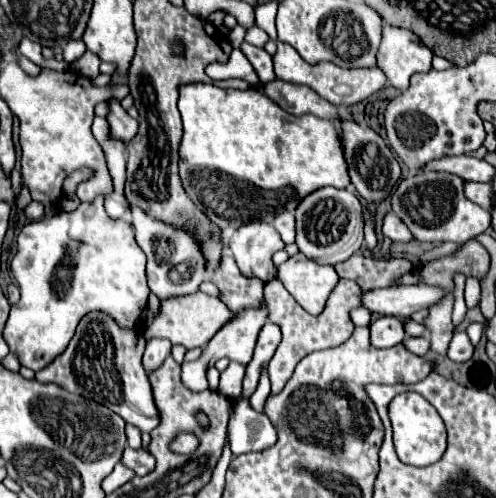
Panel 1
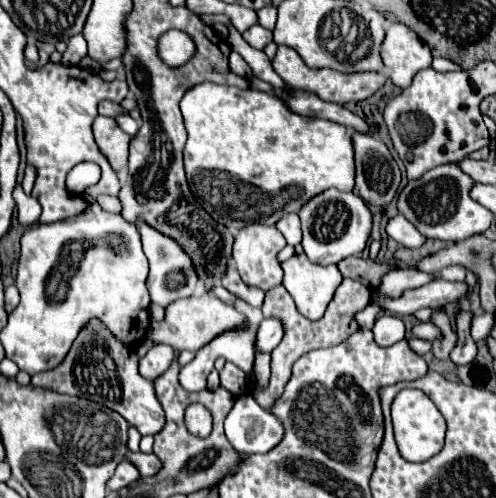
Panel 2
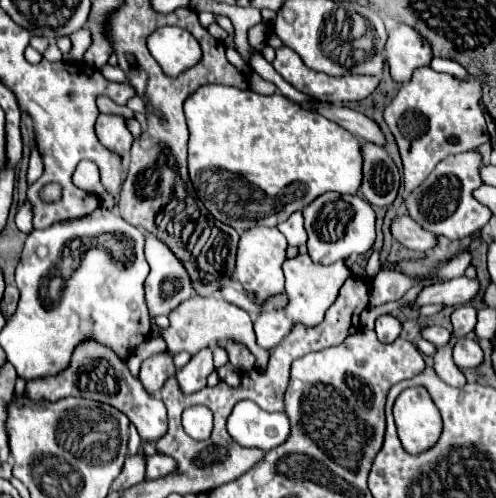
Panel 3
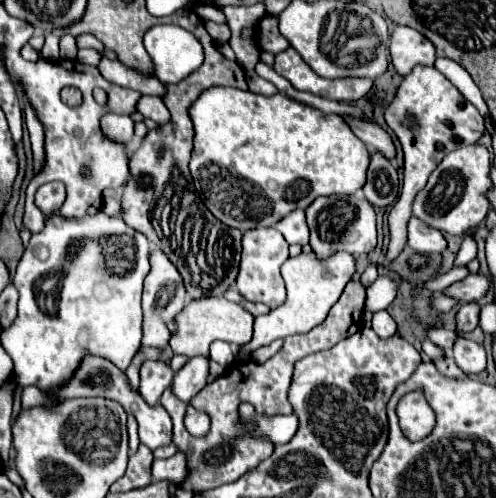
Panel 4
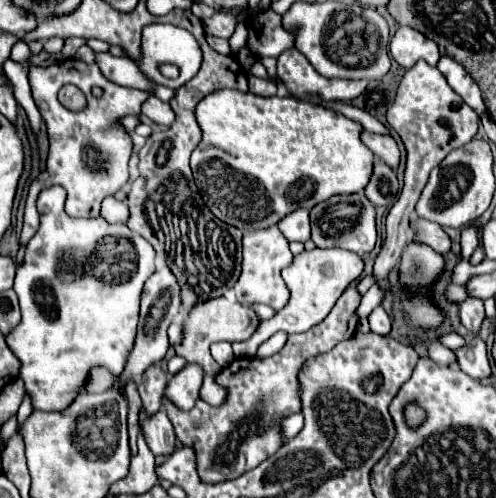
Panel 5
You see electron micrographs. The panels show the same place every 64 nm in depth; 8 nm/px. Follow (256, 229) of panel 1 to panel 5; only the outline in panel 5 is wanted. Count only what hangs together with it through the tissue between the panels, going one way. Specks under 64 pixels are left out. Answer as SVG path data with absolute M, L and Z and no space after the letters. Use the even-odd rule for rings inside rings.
M272 226L272 228L264 228L264 230L244 234L242 248L244 248L242 274L240 274L240 278L234 286L238 302L248 304L248 306L262 302L262 304L272 306L274 310L280 310L290 298L288 288L286 288L286 284L280 276L280 270L292 262L292 252L288 248L288 240L284 238L284 234L276 226Z

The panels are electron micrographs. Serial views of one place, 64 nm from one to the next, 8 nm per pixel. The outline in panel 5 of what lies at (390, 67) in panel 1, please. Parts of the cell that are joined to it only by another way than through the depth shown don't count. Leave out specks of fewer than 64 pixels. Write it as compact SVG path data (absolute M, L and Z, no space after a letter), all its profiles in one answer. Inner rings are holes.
M400 26L390 40L390 54L402 68L412 68L418 60L426 60L430 66L436 66L440 54L438 46L410 26Z

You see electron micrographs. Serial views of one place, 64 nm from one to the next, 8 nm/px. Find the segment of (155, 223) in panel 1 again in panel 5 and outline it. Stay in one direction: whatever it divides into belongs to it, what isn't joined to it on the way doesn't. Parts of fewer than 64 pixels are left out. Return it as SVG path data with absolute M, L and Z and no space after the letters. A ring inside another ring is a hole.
M160 264L156 268L156 272L146 280L144 284L144 290L142 290L142 304L140 304L140 322L138 322L138 336L136 336L136 344L134 344L134 350L128 358L128 364L124 368L124 372L120 374L120 384L118 388L124 390L126 382L132 378L136 382L140 382L140 376L142 372L150 366L150 364L156 364L158 360L164 358L170 342L168 342L168 326L172 322L172 318L180 312L182 308L182 302L180 302L180 286L178 286L178 280L176 276L172 274L172 270L166 266L166 264Z

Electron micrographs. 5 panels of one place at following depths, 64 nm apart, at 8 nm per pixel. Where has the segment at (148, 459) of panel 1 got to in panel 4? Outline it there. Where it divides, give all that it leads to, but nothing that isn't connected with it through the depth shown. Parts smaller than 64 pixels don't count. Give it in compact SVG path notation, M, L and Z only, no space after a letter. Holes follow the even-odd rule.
M176 452L172 458L154 458L152 462L152 480L172 480L172 482L182 482L186 478L186 456Z

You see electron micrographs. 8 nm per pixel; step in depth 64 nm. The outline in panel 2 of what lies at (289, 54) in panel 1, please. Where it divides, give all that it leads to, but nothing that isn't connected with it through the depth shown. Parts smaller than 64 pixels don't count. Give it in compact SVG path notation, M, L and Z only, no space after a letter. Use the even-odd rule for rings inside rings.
M282 44L278 46L278 52L276 52L276 58L272 60L272 64L274 64L274 70L286 82L288 88L294 88L294 90L310 90L316 96L320 96L322 100L336 102L336 104L366 100L376 90L380 90L384 86L384 82L386 82L386 74L384 72L354 72L354 74L344 74L344 72L336 72L332 68L324 68L324 70L322 68L320 70L308 68L304 64L304 60L300 60L300 56L298 56L296 50L292 50L288 46L282 46Z

